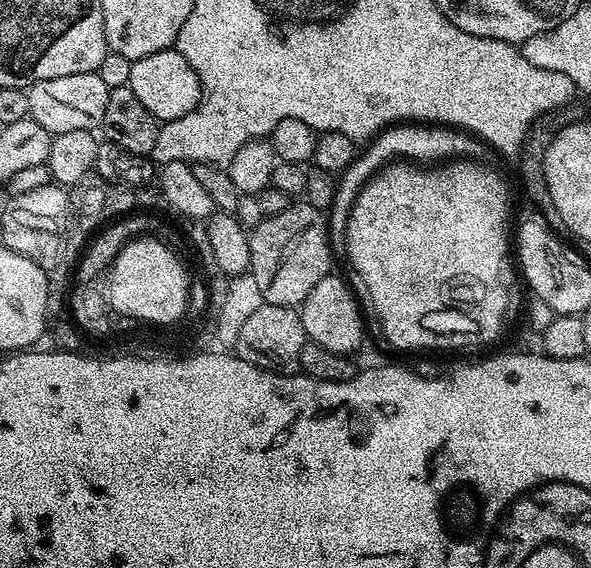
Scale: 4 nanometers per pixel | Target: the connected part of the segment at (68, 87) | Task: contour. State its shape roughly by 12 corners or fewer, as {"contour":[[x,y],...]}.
{"contour":[[98,72],[28,86],[29,117],[53,136],[98,131]]}

